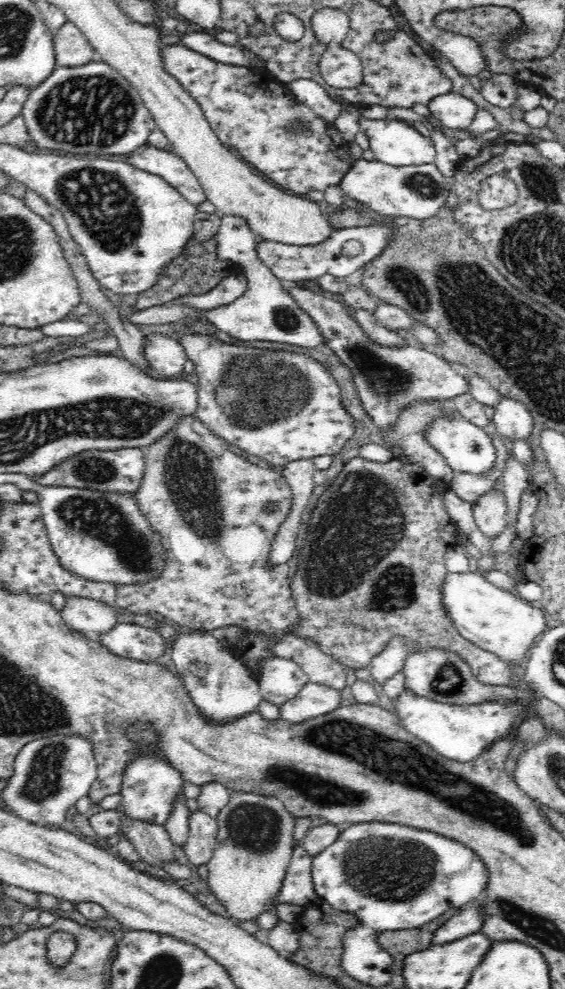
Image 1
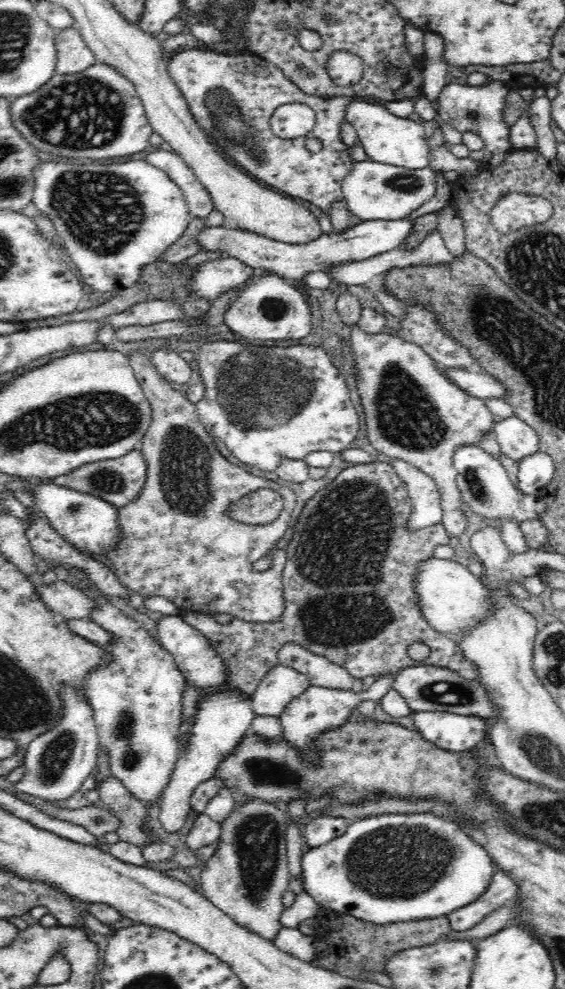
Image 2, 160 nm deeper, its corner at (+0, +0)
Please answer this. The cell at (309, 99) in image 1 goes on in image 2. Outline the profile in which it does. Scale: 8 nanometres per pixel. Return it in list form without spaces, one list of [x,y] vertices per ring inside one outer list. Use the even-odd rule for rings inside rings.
[[[352,102],[348,106],[345,120],[356,130],[360,146],[371,161],[418,170],[430,166],[429,138],[421,123],[408,117],[402,118],[388,112],[384,104]]]

